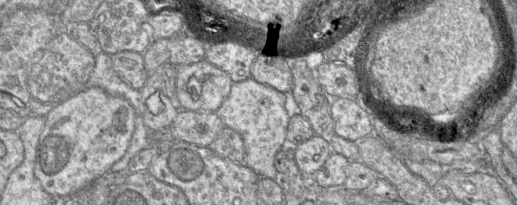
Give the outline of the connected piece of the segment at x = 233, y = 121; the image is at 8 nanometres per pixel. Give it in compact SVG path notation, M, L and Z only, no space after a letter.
M249 77L233 82L228 97L216 111L226 127L238 132L244 142L243 164L253 169L260 177L281 181L281 174L275 168L275 156L286 144L289 114L286 109L286 93L262 84Z

